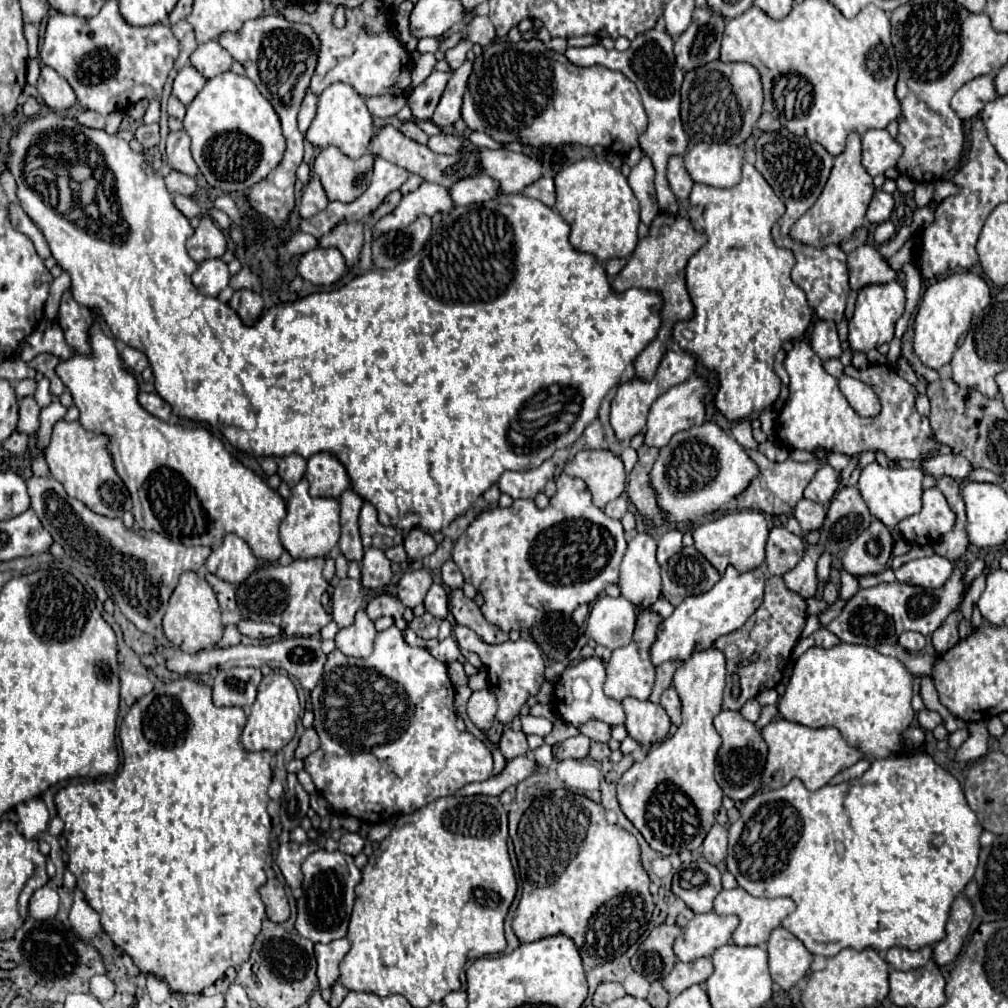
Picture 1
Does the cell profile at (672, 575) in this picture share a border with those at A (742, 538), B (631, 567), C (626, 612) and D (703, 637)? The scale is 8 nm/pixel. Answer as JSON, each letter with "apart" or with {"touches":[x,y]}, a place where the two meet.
{"A":{"touches":[707,559]},"B":{"touches":[660,581]},"C":"apart","D":{"touches":[699,594]}}

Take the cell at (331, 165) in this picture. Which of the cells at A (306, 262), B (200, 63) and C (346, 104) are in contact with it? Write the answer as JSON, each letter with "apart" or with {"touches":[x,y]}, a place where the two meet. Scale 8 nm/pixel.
{"A":"apart","B":"apart","C":{"touches":[343,152]}}

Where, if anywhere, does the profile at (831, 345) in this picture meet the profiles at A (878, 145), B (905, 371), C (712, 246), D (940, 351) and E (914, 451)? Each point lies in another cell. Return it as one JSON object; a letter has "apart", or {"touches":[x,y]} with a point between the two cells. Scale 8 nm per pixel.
{"A":"apart","B":"apart","C":{"touches":[810,327]},"D":"apart","E":{"touches":[812,350]}}

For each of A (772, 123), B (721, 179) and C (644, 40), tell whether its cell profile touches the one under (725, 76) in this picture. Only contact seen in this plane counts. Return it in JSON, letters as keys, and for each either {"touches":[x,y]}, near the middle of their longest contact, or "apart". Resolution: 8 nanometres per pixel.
{"A":{"touches":[757,121]},"B":{"touches":[718,142]},"C":{"touches":[680,110]}}

